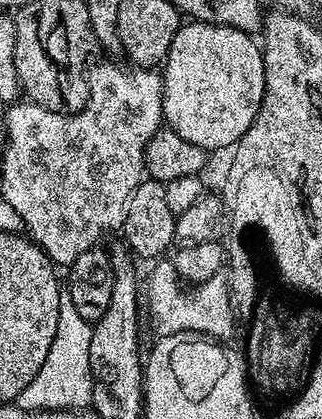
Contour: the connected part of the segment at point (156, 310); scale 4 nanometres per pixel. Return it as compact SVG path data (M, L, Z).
M158 259L152 266L154 268L149 276L149 289L146 292L144 289L143 292L143 308L144 311L145 308L149 311L149 324L153 327L154 337L196 332L218 342L232 341L229 339L233 336L235 317L229 301L229 281L224 275L212 276L207 282L186 290L181 277L173 268L172 259Z

